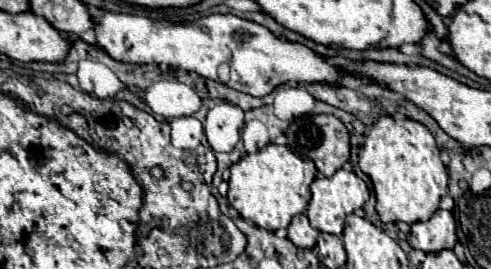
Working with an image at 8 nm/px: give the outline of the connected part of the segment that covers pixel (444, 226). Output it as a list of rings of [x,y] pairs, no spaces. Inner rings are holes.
[[[438,209],[426,223],[412,223],[408,243],[426,253],[452,249],[456,245],[456,223],[452,213]]]

